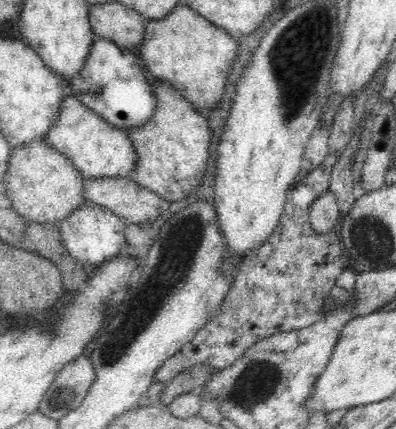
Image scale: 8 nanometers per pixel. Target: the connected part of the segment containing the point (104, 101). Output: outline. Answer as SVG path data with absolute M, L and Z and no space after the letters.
M95 36L86 63L70 83L74 89L73 95L80 103L97 113L111 127L128 131L142 127L153 117L157 99L152 81L137 52Z

